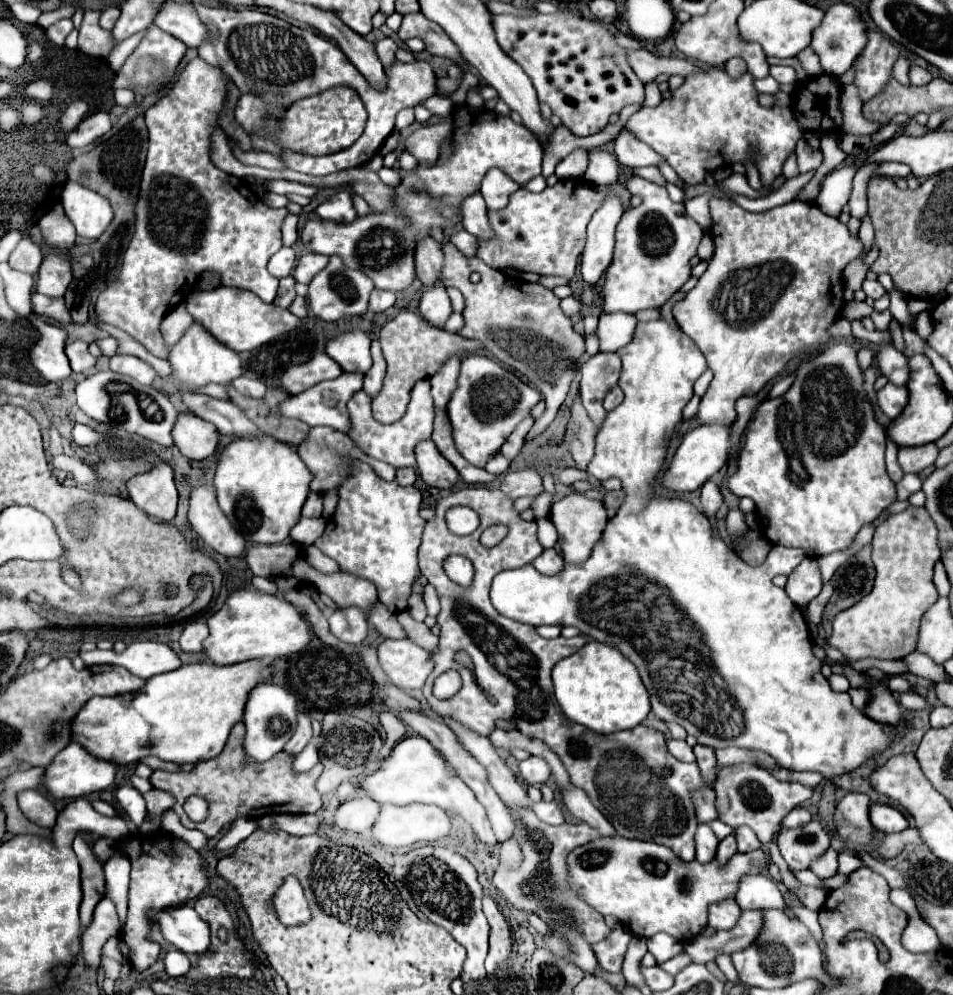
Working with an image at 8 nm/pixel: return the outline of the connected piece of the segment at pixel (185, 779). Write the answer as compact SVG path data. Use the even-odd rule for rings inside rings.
M238 723L234 731L230 733L230 739L222 751L222 755L200 761L194 765L192 771L176 771L176 773L166 773L166 771L154 771L150 777L150 783L156 789L164 789L176 797L176 805L172 807L182 825L186 829L202 829L208 837L216 837L224 827L230 827L238 817L262 817L270 811L280 811L280 813L316 813L322 807L320 793L316 789L316 781L324 769L322 763L318 763L314 769L306 773L296 773L292 771L292 761L294 755L280 751L274 755L270 761L256 763L254 759L246 757L242 739L244 739L244 723ZM188 795L200 795L210 803L210 813L204 823L192 823L188 815L184 813L182 805L188 799Z

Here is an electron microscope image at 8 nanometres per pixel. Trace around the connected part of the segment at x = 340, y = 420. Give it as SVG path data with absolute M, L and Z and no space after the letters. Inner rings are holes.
M340 375L336 379L332 379L330 383L318 383L298 395L292 395L288 399L284 399L280 405L278 405L278 411L282 417L290 417L290 419L300 419L304 423L308 423L310 427L316 427L316 425L328 425L328 427L334 427L342 433L346 433L350 427L348 427L348 411L346 411L346 403L348 399L360 391L363 387L363 375Z

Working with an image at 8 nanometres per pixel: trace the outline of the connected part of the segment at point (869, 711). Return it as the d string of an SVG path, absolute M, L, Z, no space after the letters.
M878 685L870 705L866 707L866 715L882 725L894 725L896 727L896 725L904 723L904 713L900 709L900 703L882 685Z

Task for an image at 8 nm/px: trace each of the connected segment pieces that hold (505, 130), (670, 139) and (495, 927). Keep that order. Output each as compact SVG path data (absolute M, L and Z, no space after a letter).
M470 105L454 107L452 121L454 121L454 133L452 133L452 141L450 141L450 145L452 145L450 157L446 157L446 159L440 157L434 163L420 161L414 171L400 169L400 185L394 187L394 195L392 195L394 209L392 211L356 217L352 223L336 223L336 221L312 217L304 223L302 231L300 231L300 239L302 239L304 247L318 255L326 255L326 257L336 255L344 261L346 267L358 269L364 275L370 275L376 289L398 293L398 291L404 291L406 287L410 287L412 281L416 279L414 253L416 253L418 241L424 237L430 237L430 229L434 229L434 227L448 231L448 229L454 229L458 223L462 223L462 215L460 215L462 201L468 195L480 191L480 183L490 169L496 167L496 169L504 171L518 185L526 185L530 179L534 179L542 173L544 151L542 151L538 139L534 139L534 135L530 135L530 131L526 131L524 125L514 123L510 117L498 115L496 111L492 111L488 107L470 107Z
M702 67L698 73L686 77L684 85L672 91L672 99L664 99L656 107L638 109L624 127L630 127L638 139L648 143L658 155L662 155L672 169L684 179L688 185L704 183L706 175L724 165L736 163L752 163L760 171L760 181L770 185L776 177L782 175L784 161L794 153L798 139L802 137L802 129L798 127L796 115L790 107L762 107L758 103L758 91L754 89L754 77L746 71L738 79L730 77L724 67Z
M484 897L484 915L488 917L488 923L492 927L489 935L489 950L486 957L486 973L494 975L498 965L508 959L510 949L512 949L512 937L510 937L510 927L506 923L506 919L502 917L502 913L496 907L496 901L492 897Z

